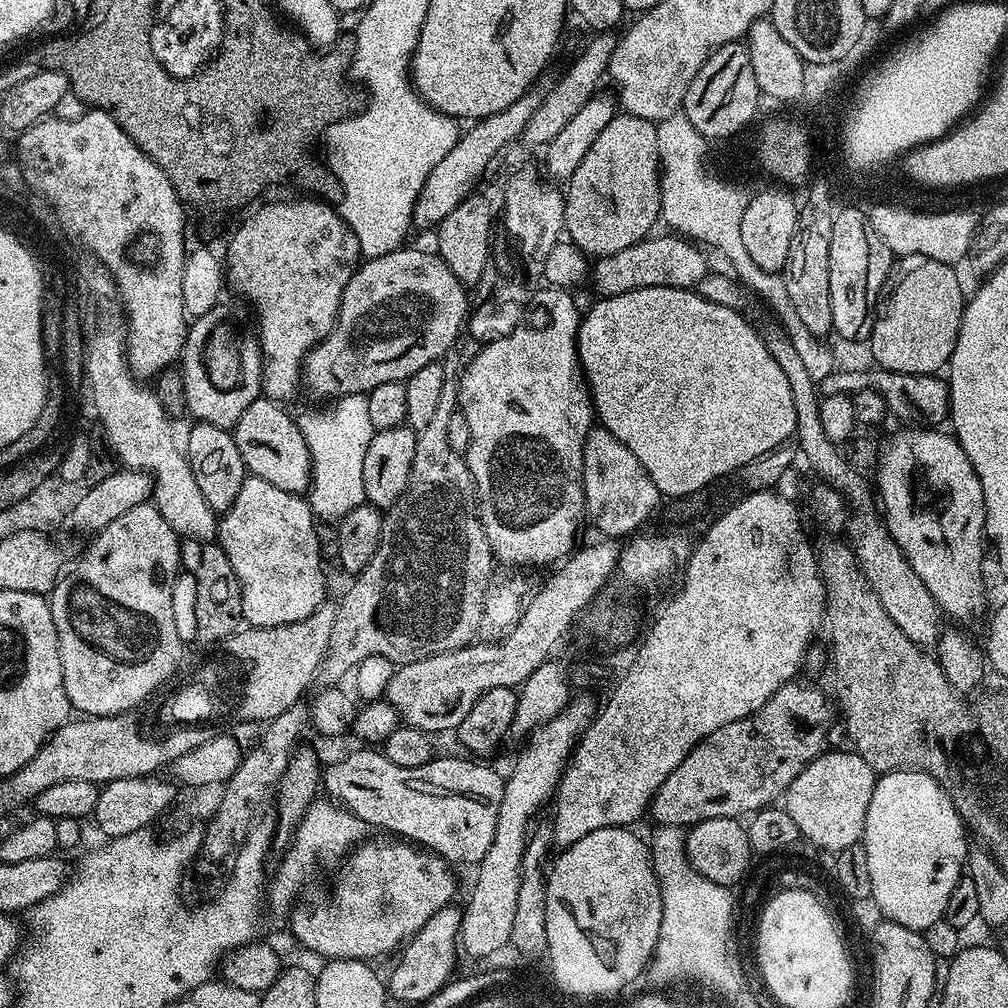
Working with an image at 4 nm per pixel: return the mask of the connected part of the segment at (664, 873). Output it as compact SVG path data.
M662 824L653 827L652 840L650 839L650 851L652 853L652 869L654 874L658 878L660 883L660 893L662 894L662 926L658 930L658 942L656 943L656 949L652 951L651 961L646 969L647 979L652 979L656 986L664 986L660 984L674 984L680 982L686 984L689 980L692 980L698 984L702 983L703 980L708 981L708 986L712 989L712 996L729 996L729 1007L735 1003L743 1003L743 998L737 992L737 982L734 980L733 968L727 965L726 961L726 950L724 943L730 940L730 928L732 926L732 892L733 889L727 884L719 884L718 882L710 882L710 878L706 878L702 874L698 874L698 870L692 865L692 859L688 856L688 845L686 843L686 832L683 827L674 824Z

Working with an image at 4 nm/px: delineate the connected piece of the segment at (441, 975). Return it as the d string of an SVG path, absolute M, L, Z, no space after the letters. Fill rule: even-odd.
M456 906L438 910L429 918L426 926L418 929L411 940L403 945L399 953L400 961L392 972L392 984L390 980L391 999L393 996L396 1000L405 1000L408 1004L419 1006L453 979L452 971L456 968L456 952L458 956L461 915L461 909Z

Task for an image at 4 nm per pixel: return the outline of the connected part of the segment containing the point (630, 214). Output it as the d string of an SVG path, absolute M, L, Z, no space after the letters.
M618 114L594 138L594 146L586 150L586 158L574 170L566 182L564 232L567 239L581 249L588 258L618 254L626 246L634 246L653 231L662 216L660 206L660 159L658 158L658 134L656 124L637 116Z

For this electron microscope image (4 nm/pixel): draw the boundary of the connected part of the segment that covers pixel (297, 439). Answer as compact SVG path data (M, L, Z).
M261 398L246 406L246 414L238 418L234 429L238 454L242 454L245 469L251 475L278 486L278 490L304 494L312 483L312 459L306 446L304 429L292 421L287 407L277 401Z

